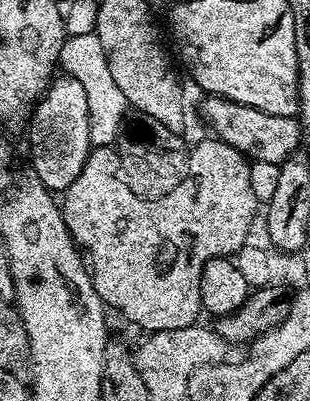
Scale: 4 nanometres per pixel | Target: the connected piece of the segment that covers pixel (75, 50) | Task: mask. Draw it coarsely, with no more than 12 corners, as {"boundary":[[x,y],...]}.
{"boundary":[[96,33],[68,36],[59,67],[87,93],[92,146],[116,144],[127,104]]}

